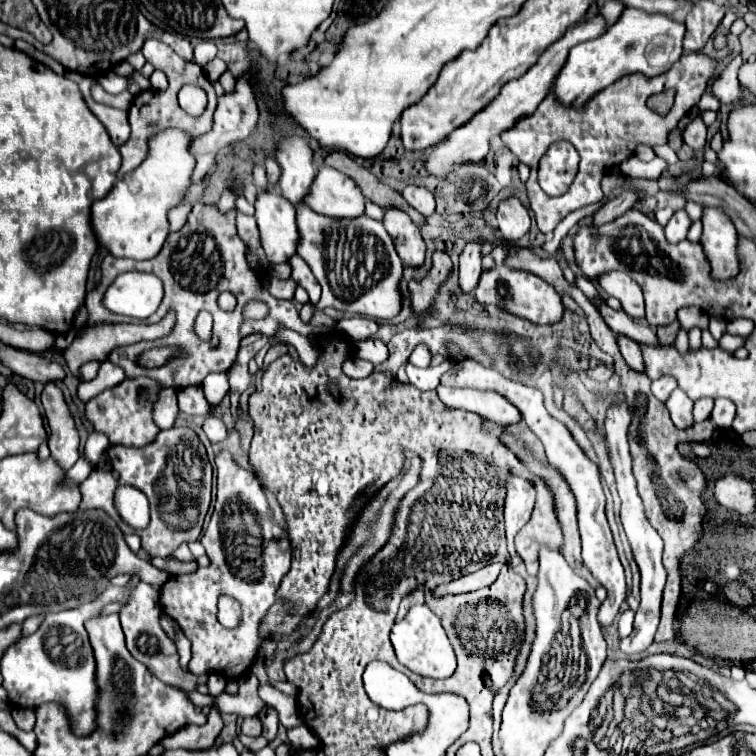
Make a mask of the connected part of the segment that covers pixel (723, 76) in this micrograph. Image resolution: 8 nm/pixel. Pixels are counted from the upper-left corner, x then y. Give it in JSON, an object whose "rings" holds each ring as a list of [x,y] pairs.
{"rings":[[[742,55],[736,56],[712,82],[712,96],[716,96],[722,104],[726,106],[736,106],[744,100],[742,90],[740,90],[740,82],[736,78],[736,70],[743,64]]]}

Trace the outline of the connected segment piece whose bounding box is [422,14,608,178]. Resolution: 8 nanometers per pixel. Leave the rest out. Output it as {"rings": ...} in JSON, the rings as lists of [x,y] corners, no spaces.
{"rings":[[[596,14],[594,18],[568,28],[566,34],[558,42],[554,42],[552,46],[548,46],[542,52],[540,60],[524,76],[506,82],[502,86],[502,90],[494,96],[494,100],[484,110],[480,110],[472,120],[468,120],[464,126],[460,126],[458,130],[454,130],[446,140],[442,140],[440,144],[436,144],[434,148],[430,148],[424,154],[422,160],[424,160],[424,166],[426,166],[428,174],[432,174],[436,178],[444,178],[456,166],[464,166],[464,164],[472,164],[472,162],[482,162],[484,156],[490,150],[490,138],[502,134],[504,130],[512,128],[520,118],[532,114],[536,110],[536,106],[550,94],[552,84],[556,80],[556,74],[562,70],[562,66],[564,66],[564,62],[568,58],[570,48],[576,46],[576,44],[580,44],[580,42],[584,42],[584,40],[598,38],[606,30],[608,30],[608,24],[606,24],[606,20],[604,20],[602,14]]]}

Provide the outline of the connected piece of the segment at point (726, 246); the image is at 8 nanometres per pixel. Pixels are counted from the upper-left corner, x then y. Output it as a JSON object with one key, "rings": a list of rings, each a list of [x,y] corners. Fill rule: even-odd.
{"rings":[[[704,208],[702,216],[704,232],[702,232],[702,246],[712,262],[712,276],[714,278],[734,278],[738,270],[738,256],[736,256],[736,240],[738,232],[732,220],[716,208]]]}

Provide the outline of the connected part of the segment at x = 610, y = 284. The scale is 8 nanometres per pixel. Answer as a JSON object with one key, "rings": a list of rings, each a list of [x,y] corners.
{"rings":[[[612,272],[612,274],[604,274],[600,278],[600,284],[608,292],[608,296],[614,296],[622,302],[622,308],[626,314],[630,314],[634,320],[644,318],[642,288],[634,278],[630,278],[624,272]]]}

